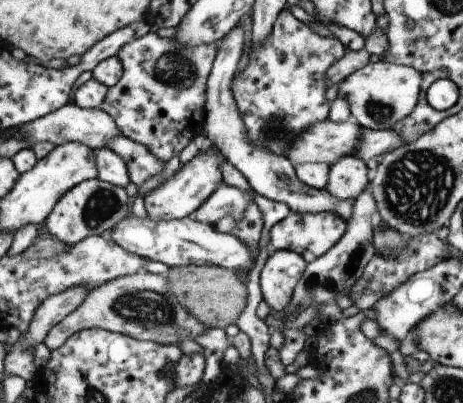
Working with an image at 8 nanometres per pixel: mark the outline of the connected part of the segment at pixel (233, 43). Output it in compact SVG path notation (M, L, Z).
M234 26L224 37L220 49L215 53L208 77L205 83L205 99L203 101L203 110L205 111L205 119L202 130L206 132L207 137L211 143L221 153L221 156L225 161L228 161L230 165L233 165L248 182L250 188L252 188L258 195L262 195L272 201L280 201L285 203L290 211L294 214L317 214L318 212L330 212L336 214L340 219L343 219L345 223L350 219L351 211L354 205L353 199L336 199L333 195L330 195L329 191L324 188L317 190L307 185L304 185L299 180L299 177L295 174L293 165L289 162L289 159L284 155L276 155L273 151L267 150L265 147L253 147L253 143L249 140L249 133L247 138L247 131L242 121L240 112L237 110L233 93L231 92L231 81L236 71L236 65L238 65L238 59L242 54L242 45L244 45L244 33L238 26Z

